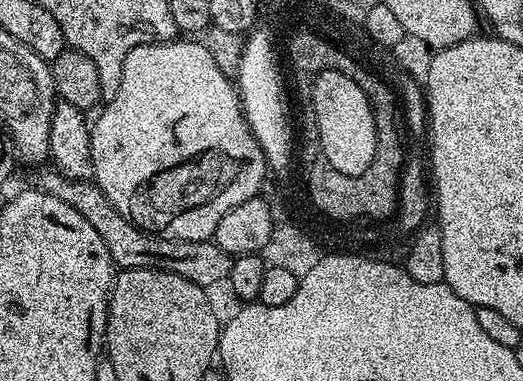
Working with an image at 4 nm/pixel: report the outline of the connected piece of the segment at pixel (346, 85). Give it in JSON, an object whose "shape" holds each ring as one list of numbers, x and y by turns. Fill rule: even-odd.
{"shape":[[325,68,322,72,314,73,311,98,324,158,333,166,333,170,341,170,341,174,361,174,361,170,373,162,373,154,377,150,373,110,365,90,361,90,353,78,341,74,340,70]]}

